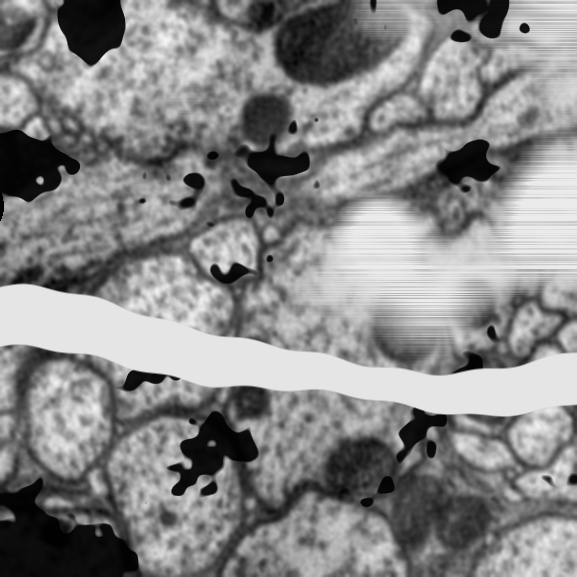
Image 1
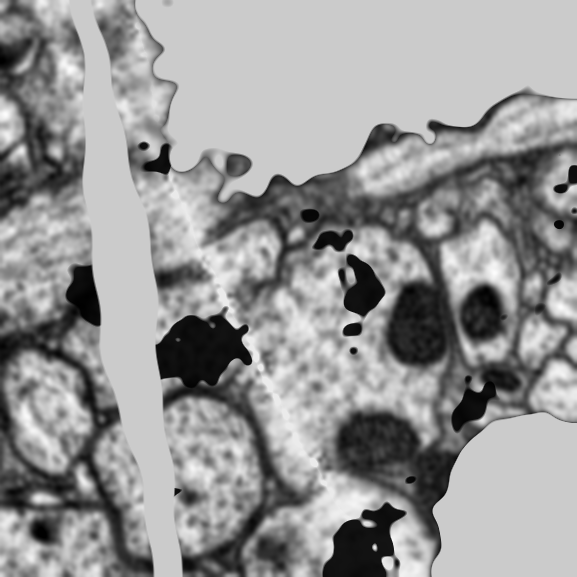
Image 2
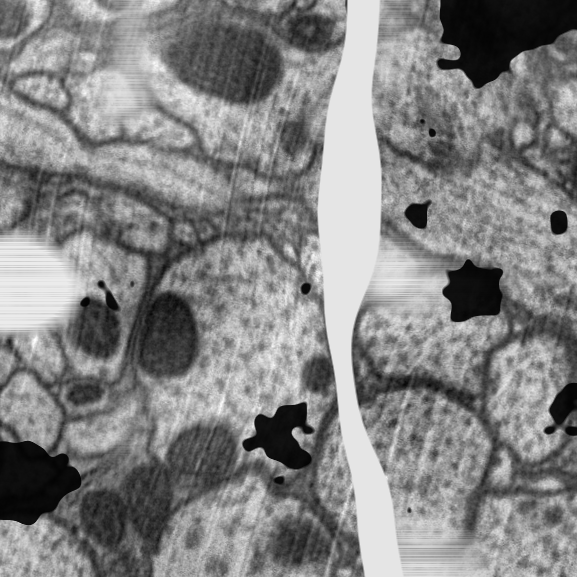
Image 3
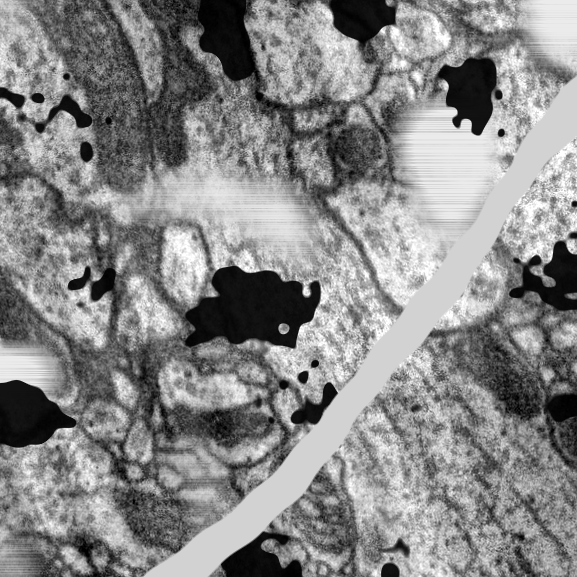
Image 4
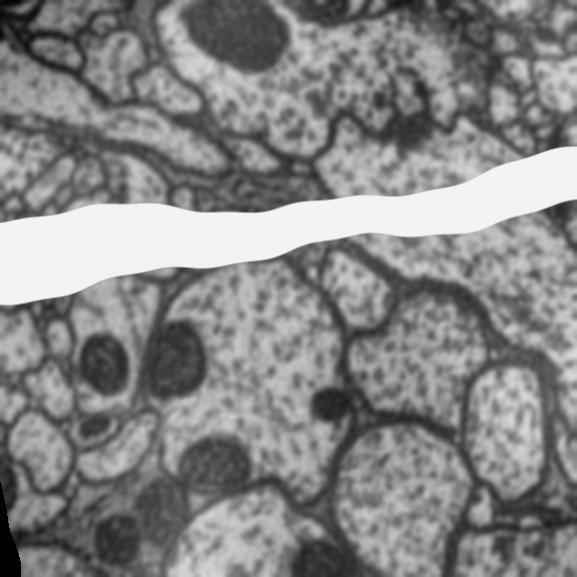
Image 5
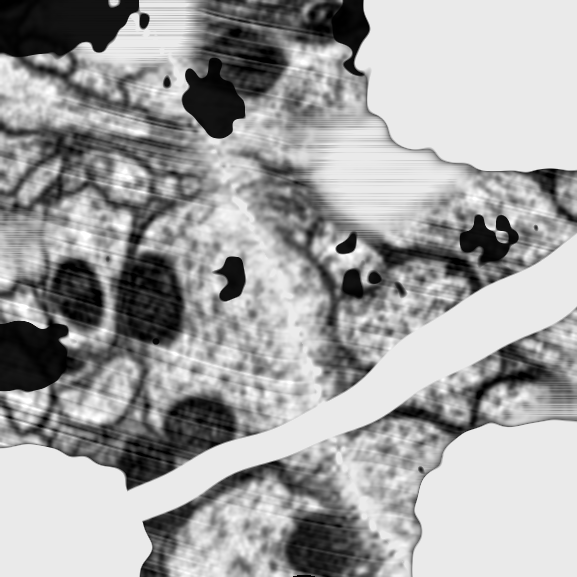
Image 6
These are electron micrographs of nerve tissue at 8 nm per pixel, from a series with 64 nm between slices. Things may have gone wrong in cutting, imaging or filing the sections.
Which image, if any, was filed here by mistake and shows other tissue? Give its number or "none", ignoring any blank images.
4

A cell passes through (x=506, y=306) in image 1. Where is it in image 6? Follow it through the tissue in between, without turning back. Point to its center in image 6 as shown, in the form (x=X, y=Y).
(x=85, y=242)

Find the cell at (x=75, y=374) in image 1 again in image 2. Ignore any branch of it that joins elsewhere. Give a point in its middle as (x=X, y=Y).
(x=45, y=398)

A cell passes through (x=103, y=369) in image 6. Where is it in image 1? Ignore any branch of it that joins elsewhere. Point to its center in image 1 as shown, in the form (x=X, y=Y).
(x=485, y=454)

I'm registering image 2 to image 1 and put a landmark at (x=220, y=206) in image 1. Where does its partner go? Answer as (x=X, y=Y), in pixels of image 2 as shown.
(x=240, y=210)

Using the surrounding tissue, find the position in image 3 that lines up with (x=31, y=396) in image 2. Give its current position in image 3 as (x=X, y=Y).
(x=544, y=378)

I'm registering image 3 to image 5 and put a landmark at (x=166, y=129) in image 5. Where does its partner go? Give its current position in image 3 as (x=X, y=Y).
(x=157, y=165)

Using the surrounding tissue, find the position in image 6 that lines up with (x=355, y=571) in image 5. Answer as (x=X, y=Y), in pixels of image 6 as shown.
(x=352, y=536)

